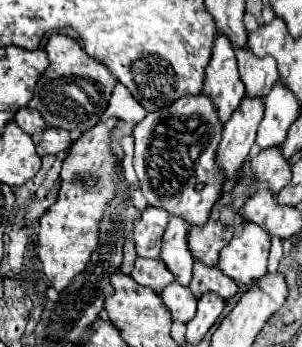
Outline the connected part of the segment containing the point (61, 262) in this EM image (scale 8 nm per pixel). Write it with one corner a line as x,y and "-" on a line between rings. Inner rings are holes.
109,117
105,123
97,123
93,129
85,131
81,139
71,145
69,155
63,161
61,189
59,189
59,181
55,181
55,185
51,187
51,191
43,201
33,201
25,207
23,223
27,227
29,247
37,243
37,257
41,263
41,271
47,283
57,291
63,291
73,281
73,277
87,267
87,261
99,241
97,235
99,217
103,217
107,209
107,201
111,201
113,191
121,179
115,165
115,157
111,157
111,149
107,149
107,141
111,141
109,133
115,127
115,123
117,119
-
57,191
59,191
59,199
57,199
-
37,221
39,221
39,229
35,235

